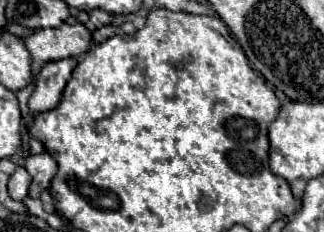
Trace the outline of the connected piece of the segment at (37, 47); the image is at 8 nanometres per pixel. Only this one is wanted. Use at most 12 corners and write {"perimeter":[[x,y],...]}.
{"perimeter":[[82,24],[38,30],[24,38],[32,72],[94,46]]}

